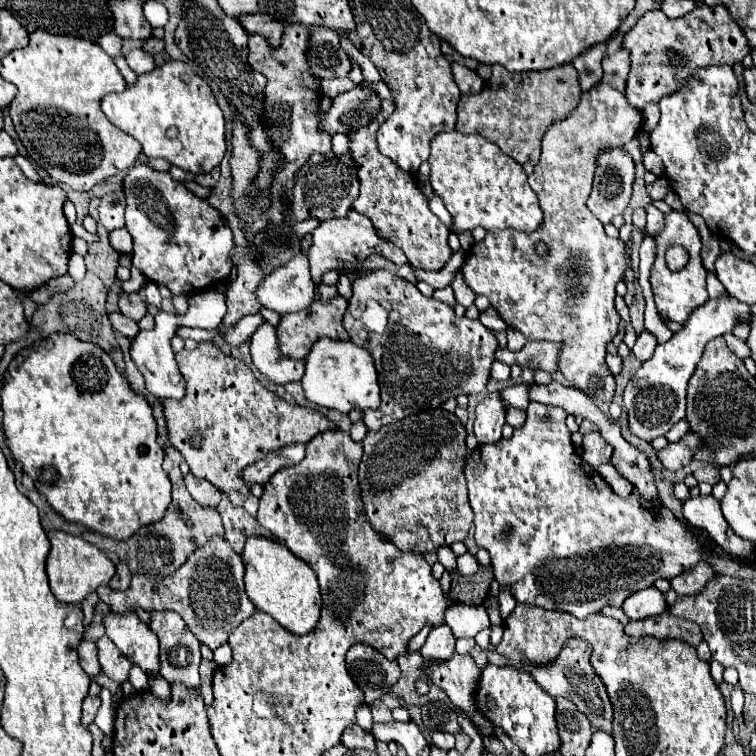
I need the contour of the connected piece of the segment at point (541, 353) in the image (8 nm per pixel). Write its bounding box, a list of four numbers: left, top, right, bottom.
[495,341,559,373]

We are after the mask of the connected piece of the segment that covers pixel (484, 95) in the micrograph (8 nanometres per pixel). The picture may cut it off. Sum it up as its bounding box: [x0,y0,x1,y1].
[457,63,581,163]

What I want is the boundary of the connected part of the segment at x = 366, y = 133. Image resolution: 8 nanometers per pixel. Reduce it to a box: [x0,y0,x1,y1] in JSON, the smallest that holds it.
[349,99,453,271]

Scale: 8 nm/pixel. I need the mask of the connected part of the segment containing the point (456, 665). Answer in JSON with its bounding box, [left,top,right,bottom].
[425,655,495,737]

